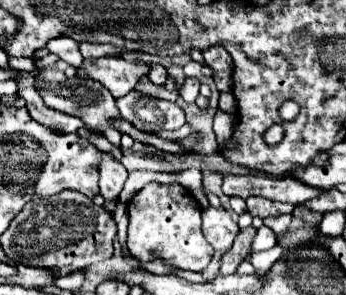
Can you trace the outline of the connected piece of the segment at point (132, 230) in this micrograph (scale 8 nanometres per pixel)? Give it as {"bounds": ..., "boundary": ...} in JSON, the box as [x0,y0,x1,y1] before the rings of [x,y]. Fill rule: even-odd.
{"bounds":[127,183,213,271],"boundary":[[[177,183],[145,185],[127,203],[127,215],[127,247],[129,253],[139,261],[161,257],[173,267],[187,271],[203,271],[213,257],[213,247],[205,241],[201,233],[201,205],[185,187]]]}

